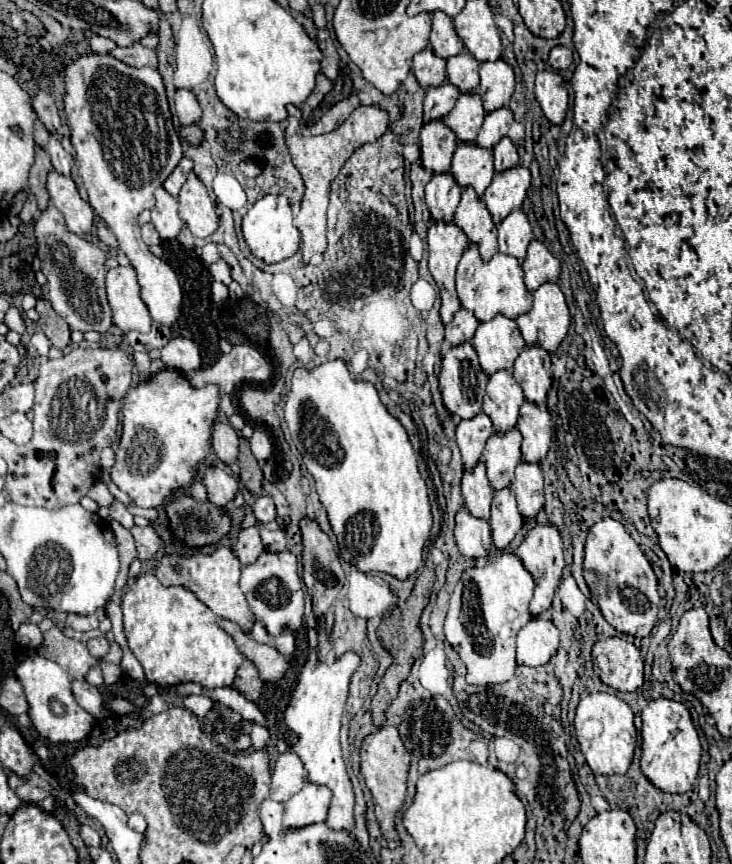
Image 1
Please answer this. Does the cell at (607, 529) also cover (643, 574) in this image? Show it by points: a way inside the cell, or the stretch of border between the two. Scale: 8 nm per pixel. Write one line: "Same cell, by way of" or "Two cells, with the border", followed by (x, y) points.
Same cell, by way of (621, 551)

